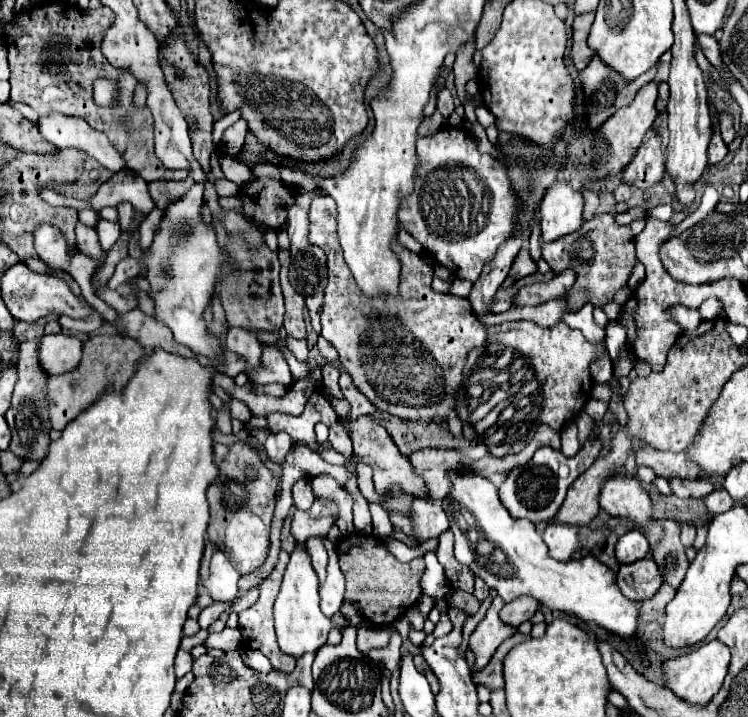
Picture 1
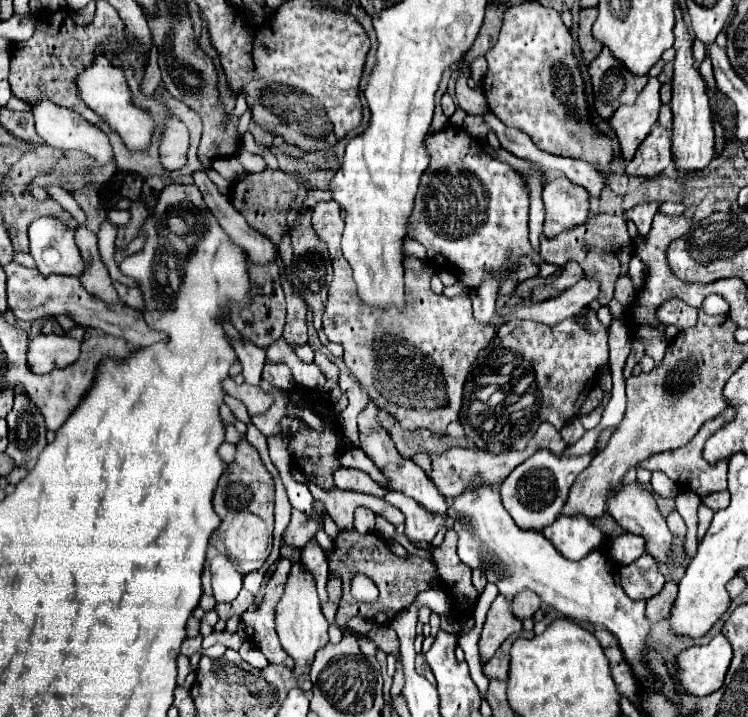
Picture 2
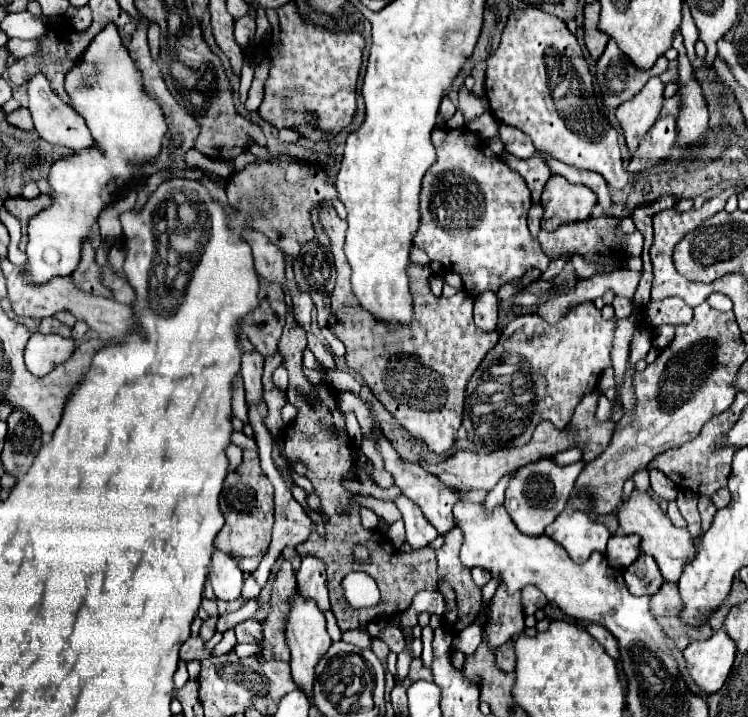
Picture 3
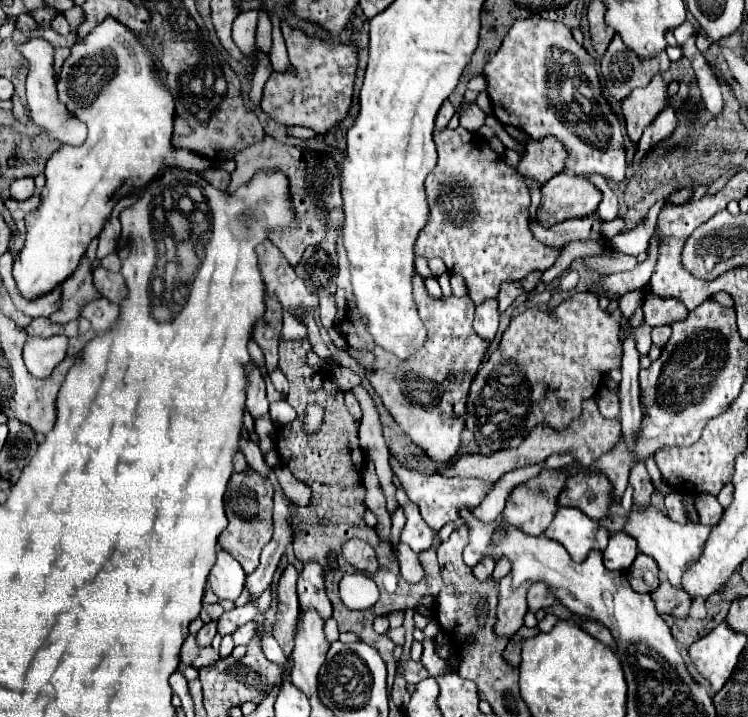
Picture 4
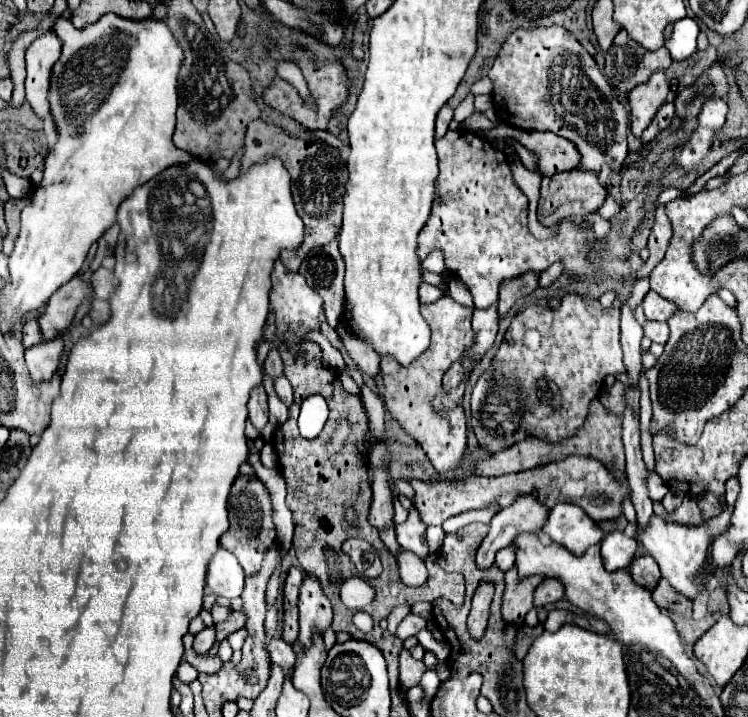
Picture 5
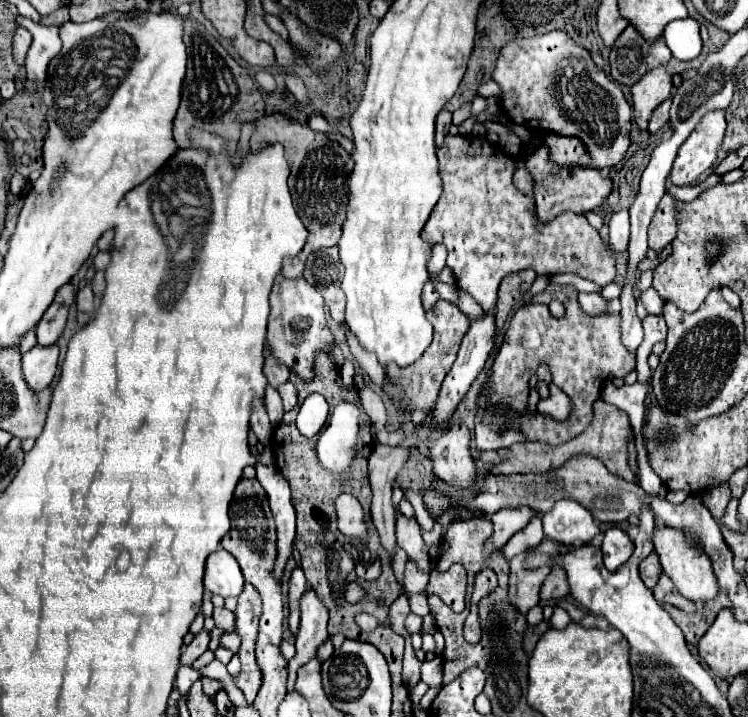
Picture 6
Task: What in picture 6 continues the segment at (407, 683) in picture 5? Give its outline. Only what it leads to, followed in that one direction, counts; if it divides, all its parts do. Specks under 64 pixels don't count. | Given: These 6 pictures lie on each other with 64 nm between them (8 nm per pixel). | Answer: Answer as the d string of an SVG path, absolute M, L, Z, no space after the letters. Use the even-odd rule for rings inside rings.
M412 642L406 644L406 650L404 650L404 670L402 670L402 678L406 682L408 688L414 688L420 680L420 662L414 654L414 648L412 648Z

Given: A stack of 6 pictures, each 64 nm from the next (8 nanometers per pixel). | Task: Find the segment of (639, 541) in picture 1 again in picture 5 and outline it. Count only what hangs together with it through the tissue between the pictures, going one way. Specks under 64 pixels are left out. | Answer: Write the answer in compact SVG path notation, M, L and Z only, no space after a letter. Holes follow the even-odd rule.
M614 530L606 534L606 538L602 540L602 560L606 570L614 572L628 566L628 562L632 562L632 558L636 556L636 550L636 540L628 538L624 532Z

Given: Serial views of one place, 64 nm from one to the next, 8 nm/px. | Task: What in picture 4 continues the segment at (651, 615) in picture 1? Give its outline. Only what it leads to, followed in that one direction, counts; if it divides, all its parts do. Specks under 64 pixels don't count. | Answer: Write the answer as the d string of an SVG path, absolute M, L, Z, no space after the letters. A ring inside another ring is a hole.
M662 580L660 586L652 592L652 600L654 600L656 610L660 614L672 614L672 616L678 616L678 618L688 616L690 602L692 602L692 598L684 590L674 588L666 580Z

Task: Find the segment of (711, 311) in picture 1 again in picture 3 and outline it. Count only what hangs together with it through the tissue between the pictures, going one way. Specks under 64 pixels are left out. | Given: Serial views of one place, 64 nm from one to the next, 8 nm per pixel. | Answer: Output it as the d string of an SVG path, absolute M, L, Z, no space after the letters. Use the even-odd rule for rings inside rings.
M713 293L706 300L712 308L720 310L720 312L726 312L726 310L732 310L732 300L728 300L728 296L724 296L721 293Z

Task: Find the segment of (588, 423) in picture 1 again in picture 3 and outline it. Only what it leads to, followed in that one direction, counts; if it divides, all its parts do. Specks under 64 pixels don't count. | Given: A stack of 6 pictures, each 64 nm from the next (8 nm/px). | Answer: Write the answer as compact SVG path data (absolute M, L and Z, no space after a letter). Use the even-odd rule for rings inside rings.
M601 393L596 409L596 419L600 421L609 420L611 416L612 406L613 401L608 400L608 398L603 393Z

